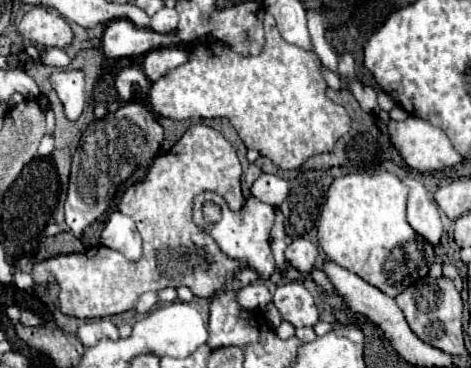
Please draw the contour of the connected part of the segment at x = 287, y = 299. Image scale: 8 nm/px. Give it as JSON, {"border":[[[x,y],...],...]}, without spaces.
{"border":[[[288,281],[276,287],[274,305],[280,311],[282,319],[294,327],[308,327],[318,323],[320,313],[316,309],[314,297],[300,281]]]}

